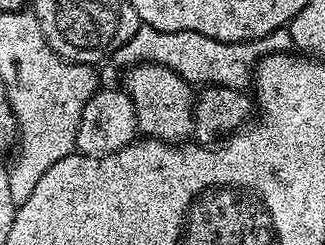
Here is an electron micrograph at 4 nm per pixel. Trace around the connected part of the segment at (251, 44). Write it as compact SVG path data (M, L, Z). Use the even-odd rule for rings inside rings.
M142 26L135 30L135 34L131 34L131 38L127 42L123 42L123 46L119 46L119 50L113 52L111 60L112 63L117 63L121 70L128 70L134 64L158 64L159 66L165 66L167 70L175 70L175 74L179 74L194 86L226 84L228 88L245 90L250 87L253 70L263 57L270 56L276 52L289 52L292 48L293 39L288 27L275 30L258 40L244 40L243 42L231 42L228 44L227 42L219 42L215 38L207 38L207 34L199 34L191 30L172 32L171 30L155 30L148 26Z

